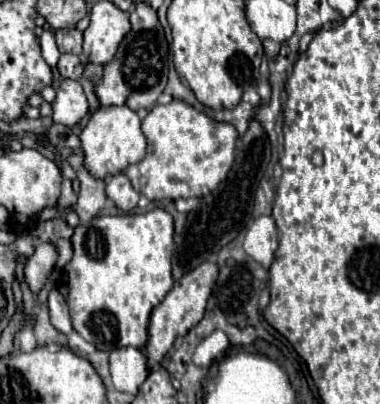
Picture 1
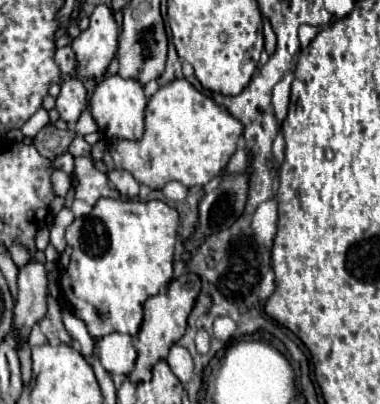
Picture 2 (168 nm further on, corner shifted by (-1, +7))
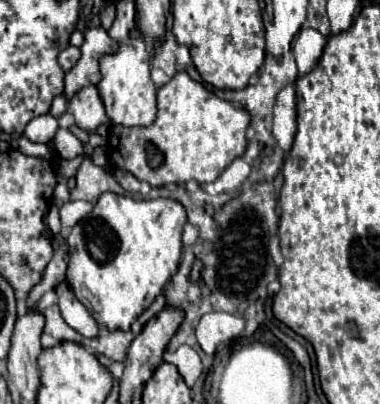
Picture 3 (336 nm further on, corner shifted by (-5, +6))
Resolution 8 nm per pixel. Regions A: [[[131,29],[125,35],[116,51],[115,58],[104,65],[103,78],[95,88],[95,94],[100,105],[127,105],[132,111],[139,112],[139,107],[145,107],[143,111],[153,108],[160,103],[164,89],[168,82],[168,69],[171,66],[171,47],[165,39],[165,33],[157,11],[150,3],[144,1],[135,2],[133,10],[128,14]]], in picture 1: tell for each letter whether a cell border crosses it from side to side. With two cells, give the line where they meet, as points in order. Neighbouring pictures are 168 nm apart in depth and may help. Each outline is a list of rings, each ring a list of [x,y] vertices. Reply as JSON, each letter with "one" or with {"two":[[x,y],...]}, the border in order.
{"A":"one"}

